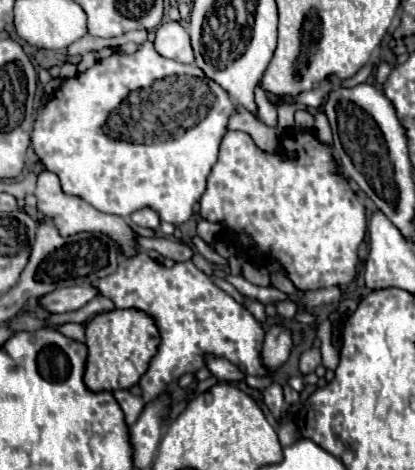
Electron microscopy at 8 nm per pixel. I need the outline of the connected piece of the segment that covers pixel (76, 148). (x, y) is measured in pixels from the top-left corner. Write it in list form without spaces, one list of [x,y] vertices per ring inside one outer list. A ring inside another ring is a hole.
[[[144,40],[142,46],[134,54],[112,54],[108,58],[100,58],[90,70],[80,72],[74,78],[66,78],[62,86],[48,98],[48,102],[44,106],[38,106],[34,130],[32,130],[32,148],[36,156],[42,160],[44,168],[54,172],[60,178],[60,186],[66,194],[80,196],[96,210],[104,214],[118,214],[122,218],[128,218],[138,208],[150,206],[154,212],[158,212],[160,220],[166,220],[176,226],[176,224],[186,222],[194,214],[194,204],[200,200],[200,196],[206,190],[206,178],[218,160],[218,148],[220,148],[222,136],[228,130],[228,118],[232,112],[234,112],[234,104],[228,92],[222,90],[214,80],[206,78],[206,74],[200,68],[192,68],[188,64],[180,64],[176,60],[164,58],[154,50],[154,44],[150,40]]]

